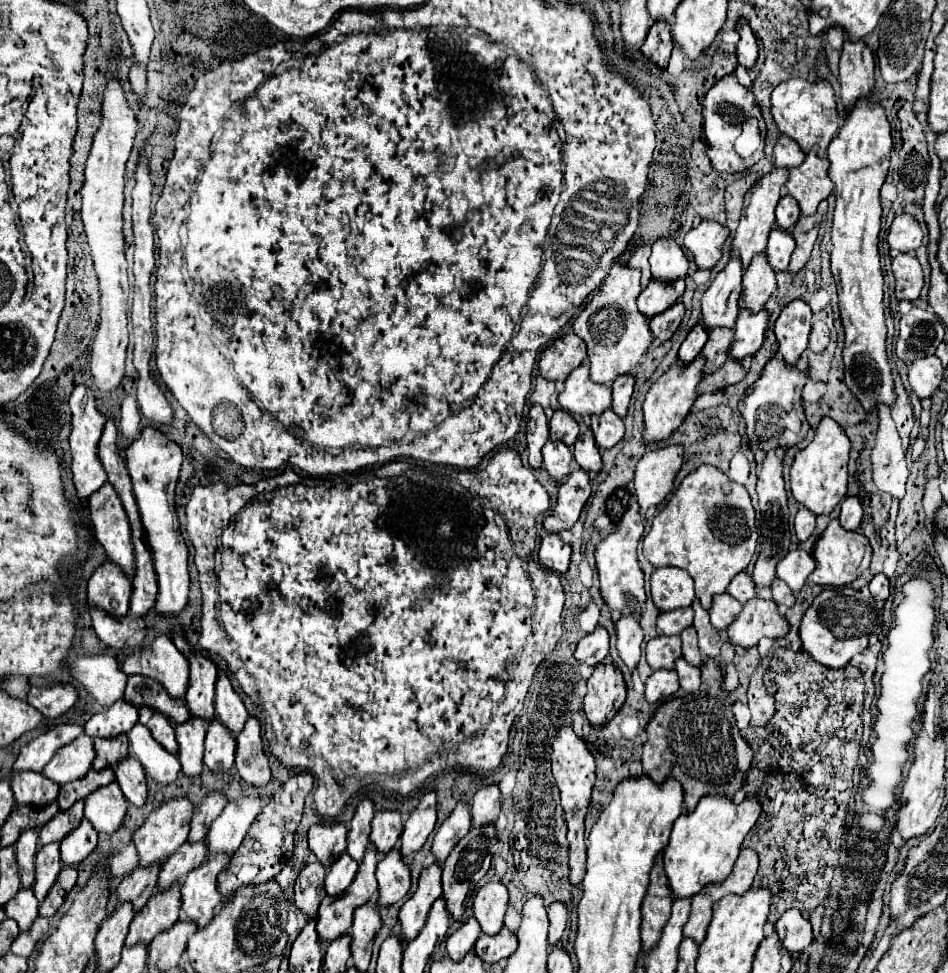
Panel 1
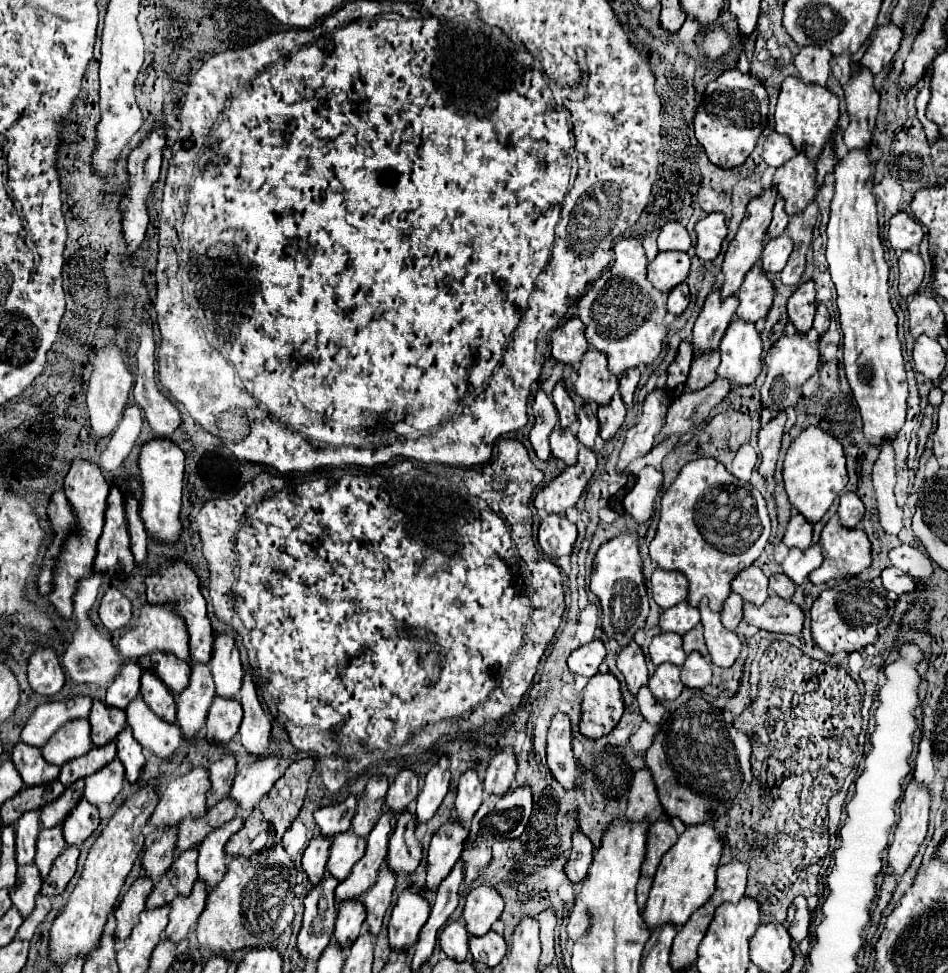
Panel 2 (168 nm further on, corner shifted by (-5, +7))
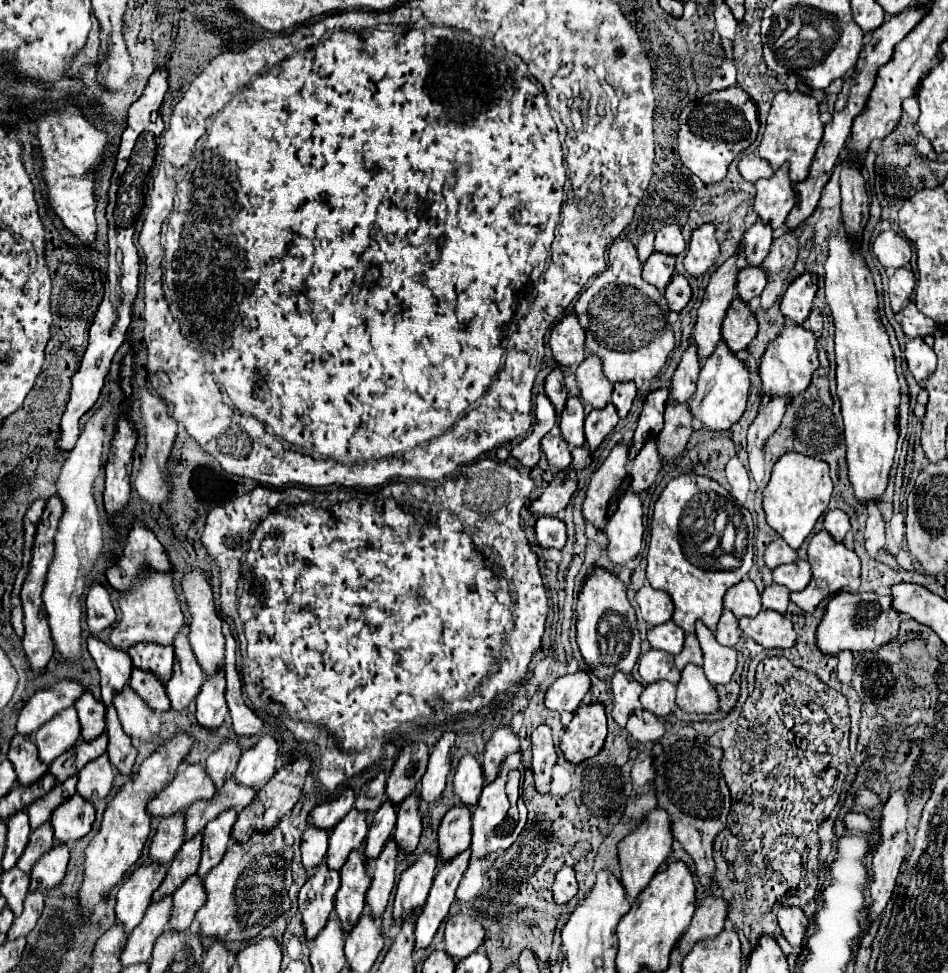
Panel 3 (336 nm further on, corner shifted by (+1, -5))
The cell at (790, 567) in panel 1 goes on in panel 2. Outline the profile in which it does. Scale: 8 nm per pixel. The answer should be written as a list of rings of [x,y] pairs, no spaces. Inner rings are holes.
[[[809,546],[805,550],[789,548],[789,554],[783,560],[783,572],[795,584],[803,584],[803,580],[809,576],[809,572],[813,572],[815,568],[819,568],[821,562],[823,562],[823,554],[815,546]]]

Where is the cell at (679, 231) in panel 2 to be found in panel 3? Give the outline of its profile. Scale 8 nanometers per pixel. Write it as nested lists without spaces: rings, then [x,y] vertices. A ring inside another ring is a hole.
[[[671,224],[671,226],[661,228],[655,236],[655,250],[661,254],[671,254],[671,256],[683,254],[685,252],[685,240],[681,236],[679,226]]]

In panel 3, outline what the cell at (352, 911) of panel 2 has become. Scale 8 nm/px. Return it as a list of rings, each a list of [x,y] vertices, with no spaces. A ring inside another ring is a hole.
[[[351,852],[347,864],[341,868],[341,886],[335,896],[335,912],[341,920],[343,932],[351,932],[365,908],[365,892],[369,888],[367,862],[361,852]]]

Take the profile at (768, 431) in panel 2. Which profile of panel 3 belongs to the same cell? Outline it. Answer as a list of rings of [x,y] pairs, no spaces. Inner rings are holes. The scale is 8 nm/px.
[[[771,398],[769,404],[759,410],[755,422],[747,430],[747,450],[751,450],[753,446],[757,446],[761,450],[765,448],[767,438],[779,428],[779,424],[783,420],[785,404],[787,404],[787,400],[783,400],[783,398]]]

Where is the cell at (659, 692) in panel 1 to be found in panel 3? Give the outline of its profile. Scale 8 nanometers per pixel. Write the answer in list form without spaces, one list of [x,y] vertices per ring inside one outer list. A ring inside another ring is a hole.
[[[665,680],[649,684],[641,694],[641,706],[659,718],[671,714],[675,708],[675,684]]]

